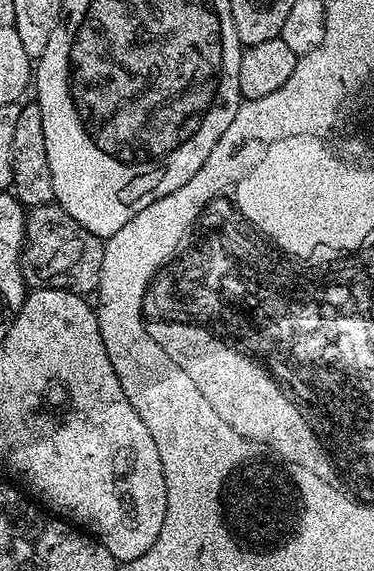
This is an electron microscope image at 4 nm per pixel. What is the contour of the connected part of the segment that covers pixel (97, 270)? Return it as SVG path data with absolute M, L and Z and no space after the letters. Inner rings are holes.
M57 203L29 209L26 213L26 241L22 243L20 265L27 285L35 288L65 288L67 292L94 294L104 266L103 237L92 234Z

